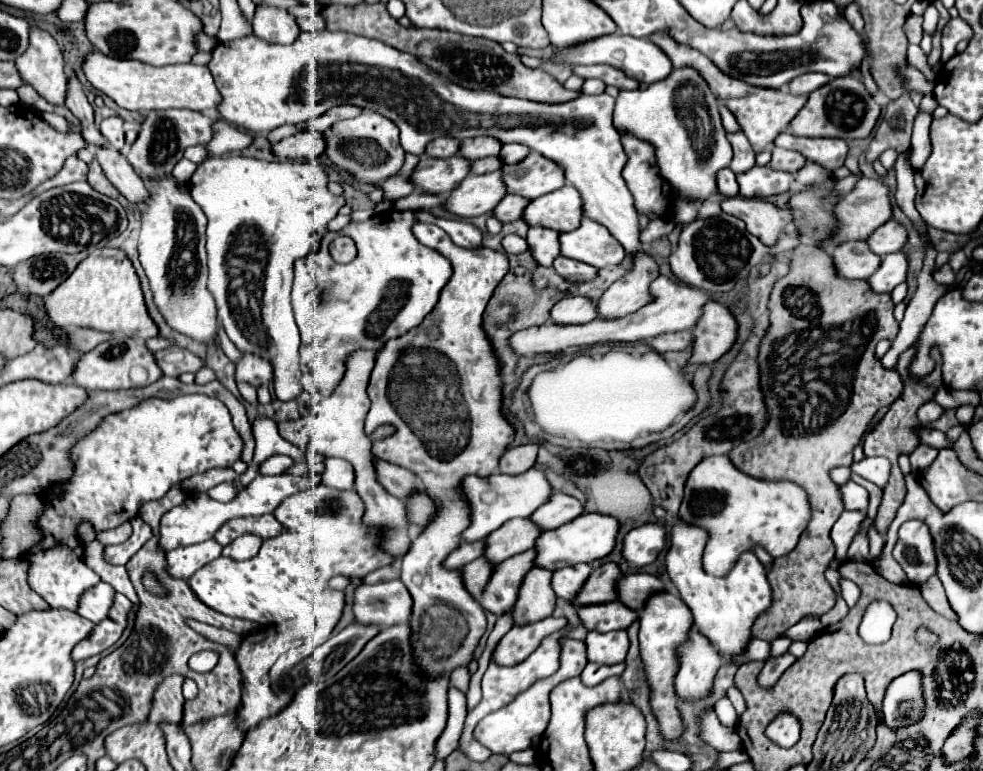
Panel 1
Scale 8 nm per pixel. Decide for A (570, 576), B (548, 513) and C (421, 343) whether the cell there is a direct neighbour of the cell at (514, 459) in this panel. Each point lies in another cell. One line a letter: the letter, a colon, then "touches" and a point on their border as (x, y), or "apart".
A: apart
B: apart
C: touches (500, 458)

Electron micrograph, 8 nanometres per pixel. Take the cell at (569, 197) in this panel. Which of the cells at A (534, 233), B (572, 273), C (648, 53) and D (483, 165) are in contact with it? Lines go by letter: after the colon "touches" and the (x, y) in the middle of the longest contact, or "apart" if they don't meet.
A: touches (545, 227)
B: apart
C: apart
D: apart

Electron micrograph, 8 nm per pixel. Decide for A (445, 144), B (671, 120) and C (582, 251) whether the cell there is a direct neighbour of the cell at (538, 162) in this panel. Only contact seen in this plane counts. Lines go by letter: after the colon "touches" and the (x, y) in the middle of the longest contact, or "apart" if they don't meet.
A: apart
B: apart
C: apart

